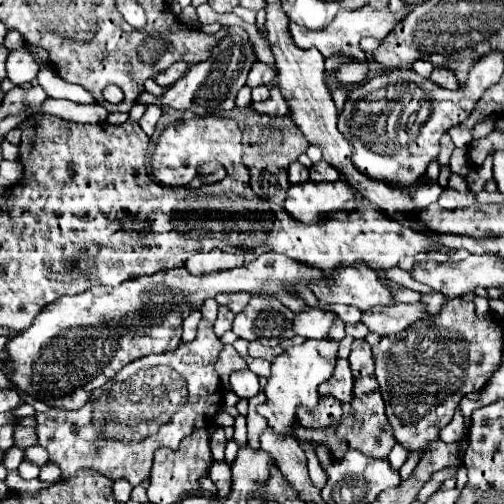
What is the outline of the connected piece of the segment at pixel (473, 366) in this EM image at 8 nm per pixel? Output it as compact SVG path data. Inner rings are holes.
M463 298L449 300L445 308L435 314L433 320L417 322L411 328L395 334L383 336L377 346L373 346L375 356L375 374L381 386L381 394L385 400L385 414L393 428L397 444L401 444L407 452L419 452L421 456L431 448L435 440L439 440L439 432L453 418L453 412L461 398L469 392L477 392L489 380L493 370L501 364L503 350L503 328L493 318L475 318L465 316L465 306L473 306L471 302L457 302Z

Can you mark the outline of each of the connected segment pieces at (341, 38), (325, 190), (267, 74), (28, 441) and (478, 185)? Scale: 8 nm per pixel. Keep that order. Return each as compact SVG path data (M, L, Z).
M405 6L401 14L393 14L389 8L383 8L383 10L373 10L373 8L359 8L355 12L349 12L349 10L339 10L339 14L335 16L335 20L323 28L323 30L307 30L295 22L289 22L289 34L293 38L293 42L303 48L303 50L309 50L309 48L317 48L325 58L333 56L333 54L349 54L353 58L359 58L363 60L365 54L361 52L359 48L359 40L365 38L365 36L373 36L373 38L379 38L383 40L383 36L387 36L387 32L391 32L391 28L395 28L395 24L399 20L403 20L407 16L411 8Z
M345 180L293 184L287 192L285 210L305 224L317 224L323 214L331 214L347 200L353 200L351 186Z
M255 62L253 68L251 68L251 74L247 76L247 86L249 88L257 88L261 84L271 86L273 80L275 80L275 68L269 68L263 62Z
M17 426L15 428L15 434L13 434L13 442L17 448L29 448L33 444L37 444L37 434L33 428L23 428L23 426Z
M489 154L487 156L487 160L481 164L481 166L477 166L477 168L473 168L471 172L469 172L469 176L467 176L467 182L469 182L469 190L471 192L481 192L483 190L483 186L485 186L485 182L487 180L491 180L491 176L489 176L489 172L491 172L491 164L493 164L493 154Z

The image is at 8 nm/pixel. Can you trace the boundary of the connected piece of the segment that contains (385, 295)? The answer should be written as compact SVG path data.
M365 264L337 268L331 274L335 278L335 284L331 288L325 284L311 288L311 292L315 292L315 296L325 304L347 304L359 308L361 312L373 306L395 304L393 294L379 280L379 274Z

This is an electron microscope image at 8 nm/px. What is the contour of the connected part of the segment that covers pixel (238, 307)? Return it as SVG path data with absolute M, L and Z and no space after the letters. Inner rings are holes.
M235 292L235 294L219 294L219 296L215 296L215 300L217 300L219 306L227 306L235 314L243 312L243 308L247 306L249 298L251 298L251 294L247 294L247 292Z

